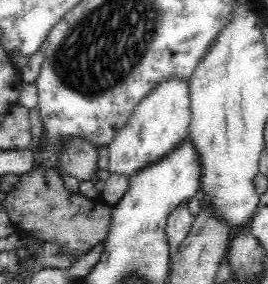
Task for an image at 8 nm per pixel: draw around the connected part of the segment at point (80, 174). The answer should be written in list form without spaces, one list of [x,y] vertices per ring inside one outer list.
[[[69,140],[64,147],[58,150],[63,152],[61,169],[68,175],[75,176],[79,182],[90,181],[99,170],[98,150],[87,140]]]

